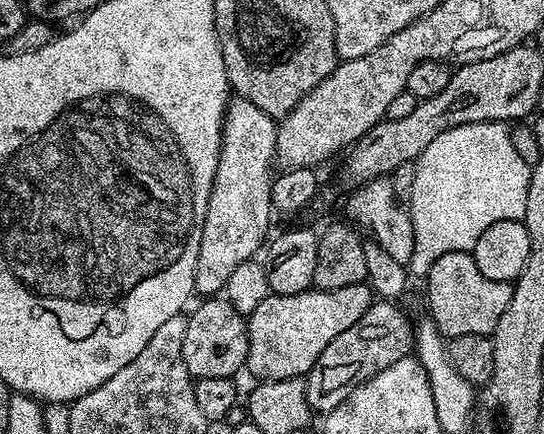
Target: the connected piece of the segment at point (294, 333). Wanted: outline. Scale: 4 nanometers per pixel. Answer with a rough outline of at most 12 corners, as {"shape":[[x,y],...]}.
{"shape":[[370,284],[270,294],[246,371],[297,380],[373,303]]}

